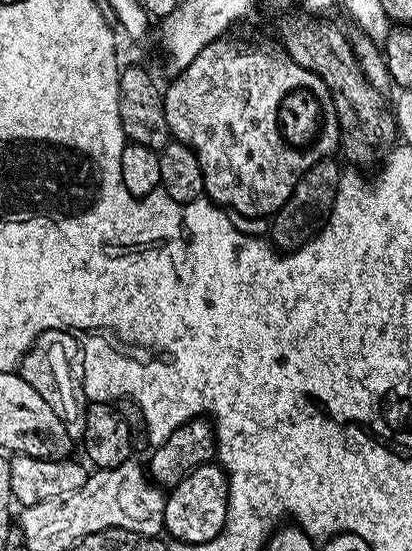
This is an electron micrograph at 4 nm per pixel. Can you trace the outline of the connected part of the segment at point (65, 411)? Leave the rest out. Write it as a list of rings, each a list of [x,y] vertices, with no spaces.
[[[54,328],[48,332],[42,332],[33,342],[33,346],[23,355],[21,374],[45,402],[57,414],[57,418],[65,426],[66,439],[75,442],[82,441],[85,434],[85,408],[81,401],[81,392],[77,387],[77,368],[71,363],[77,360],[77,341],[69,332],[63,332]]]

